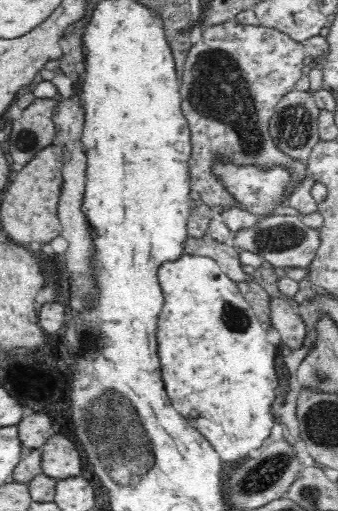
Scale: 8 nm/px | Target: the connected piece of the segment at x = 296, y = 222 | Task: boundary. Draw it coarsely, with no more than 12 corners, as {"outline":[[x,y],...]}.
{"outline":[[277,213],[235,232],[239,251],[273,267],[309,267],[317,229]]}

